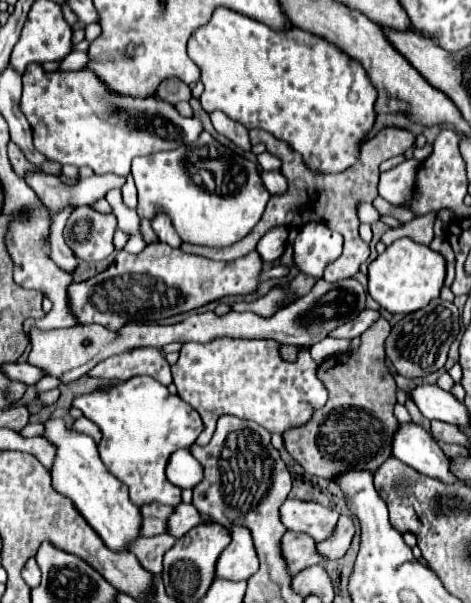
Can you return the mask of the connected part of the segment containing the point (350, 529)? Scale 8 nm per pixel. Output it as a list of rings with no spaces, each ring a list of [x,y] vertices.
[[[340,516],[334,536],[330,536],[330,540],[324,540],[322,544],[316,544],[318,554],[322,554],[324,560],[340,560],[346,554],[346,550],[350,548],[354,532],[356,528],[352,520],[348,516]]]

